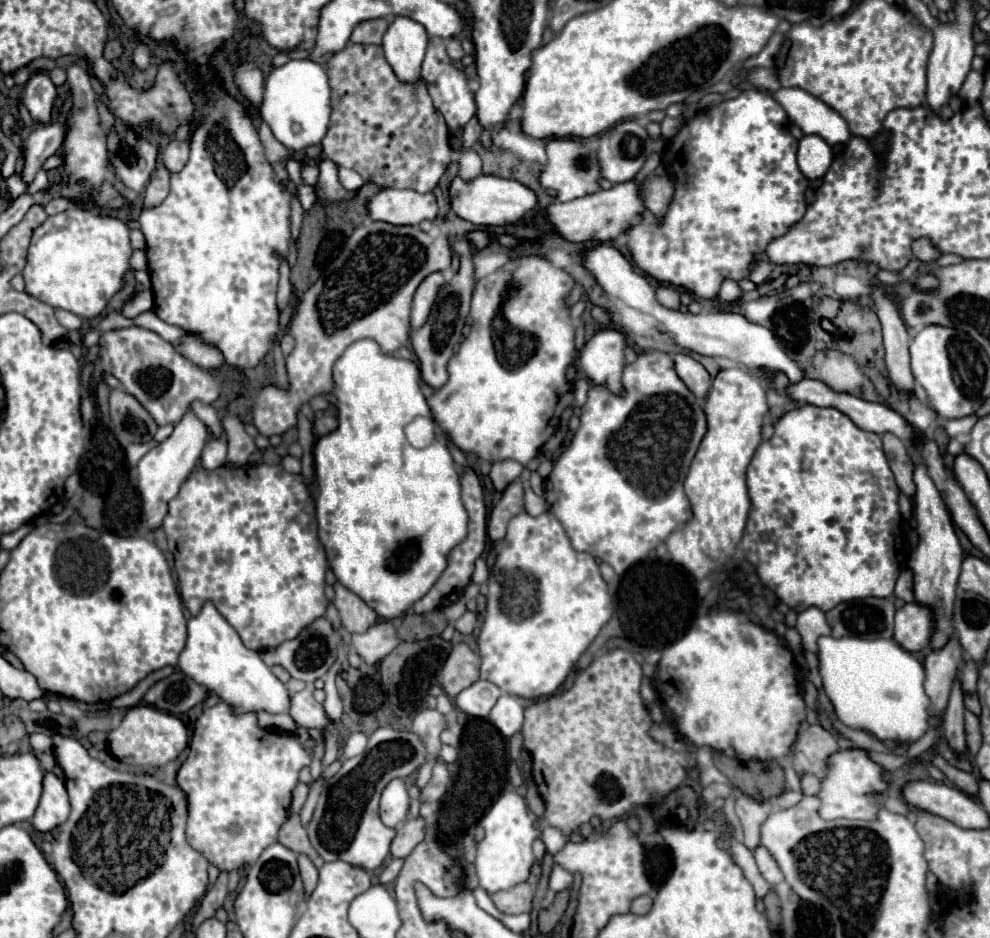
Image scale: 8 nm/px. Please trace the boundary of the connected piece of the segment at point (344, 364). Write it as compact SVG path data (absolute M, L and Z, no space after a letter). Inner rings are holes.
M362 339L352 343L334 363L334 383L338 429L314 445L318 539L326 549L336 579L360 595L380 617L394 619L430 591L446 569L452 547L464 541L468 513L460 499L460 473L448 451L444 433L426 449L416 449L406 439L404 427L414 417L430 417L430 407L420 391L420 369L414 361L384 355L378 343ZM410 541L416 541L418 557L396 565L400 547Z

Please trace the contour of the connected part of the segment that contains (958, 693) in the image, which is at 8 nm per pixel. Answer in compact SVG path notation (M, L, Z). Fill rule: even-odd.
M956 677L952 691L950 691L948 709L946 709L946 715L944 715L944 739L958 753L962 753L962 749L966 747L966 741L964 741L964 711L966 709L964 709L964 701L962 701L962 689L960 689L958 677Z

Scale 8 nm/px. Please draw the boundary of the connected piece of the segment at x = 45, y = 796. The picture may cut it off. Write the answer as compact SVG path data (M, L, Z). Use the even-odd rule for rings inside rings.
M44 773L44 783L42 783L42 797L38 803L38 809L32 817L32 825L46 833L64 823L70 815L70 803L66 795L64 781L58 779L54 773Z

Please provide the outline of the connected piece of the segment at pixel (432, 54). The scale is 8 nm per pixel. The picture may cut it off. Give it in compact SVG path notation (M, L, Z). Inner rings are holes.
M428 43L428 51L424 57L424 65L422 65L422 79L428 81L428 85L430 85L428 91L432 95L434 107L444 115L448 127L452 127L452 129L464 127L472 119L472 115L476 111L474 95L466 87L464 73L452 65L452 59L448 57L444 43Z

